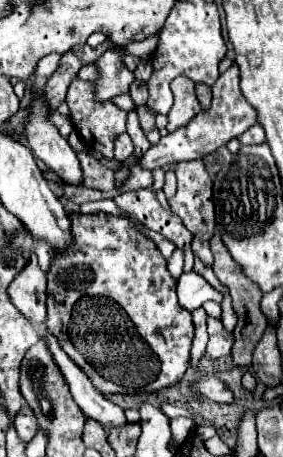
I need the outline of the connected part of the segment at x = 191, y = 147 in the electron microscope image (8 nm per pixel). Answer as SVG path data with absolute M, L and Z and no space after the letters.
M233 64L227 72L219 76L219 80L213 84L213 100L209 110L199 112L189 120L189 124L177 128L175 132L167 134L165 138L159 140L157 146L151 146L145 156L137 158L137 162L131 162L129 166L139 166L145 170L155 170L155 168L165 168L173 166L177 162L187 162L187 160L197 160L203 158L211 152L215 152L219 146L227 144L231 138L241 136L247 128L251 128L257 122L257 112L255 108L241 96L239 90L239 70Z

